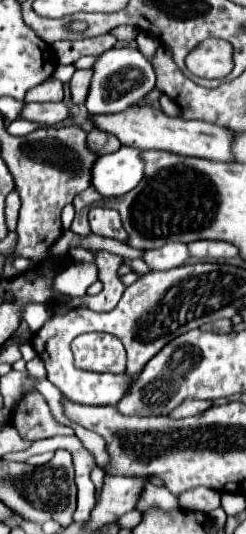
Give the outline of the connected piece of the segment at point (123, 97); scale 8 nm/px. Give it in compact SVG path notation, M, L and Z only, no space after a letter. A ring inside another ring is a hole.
M112 47L102 53L94 65L94 81L90 85L90 93L86 99L88 113L94 115L112 115L122 113L132 103L144 99L156 85L156 75L148 59L136 47Z

